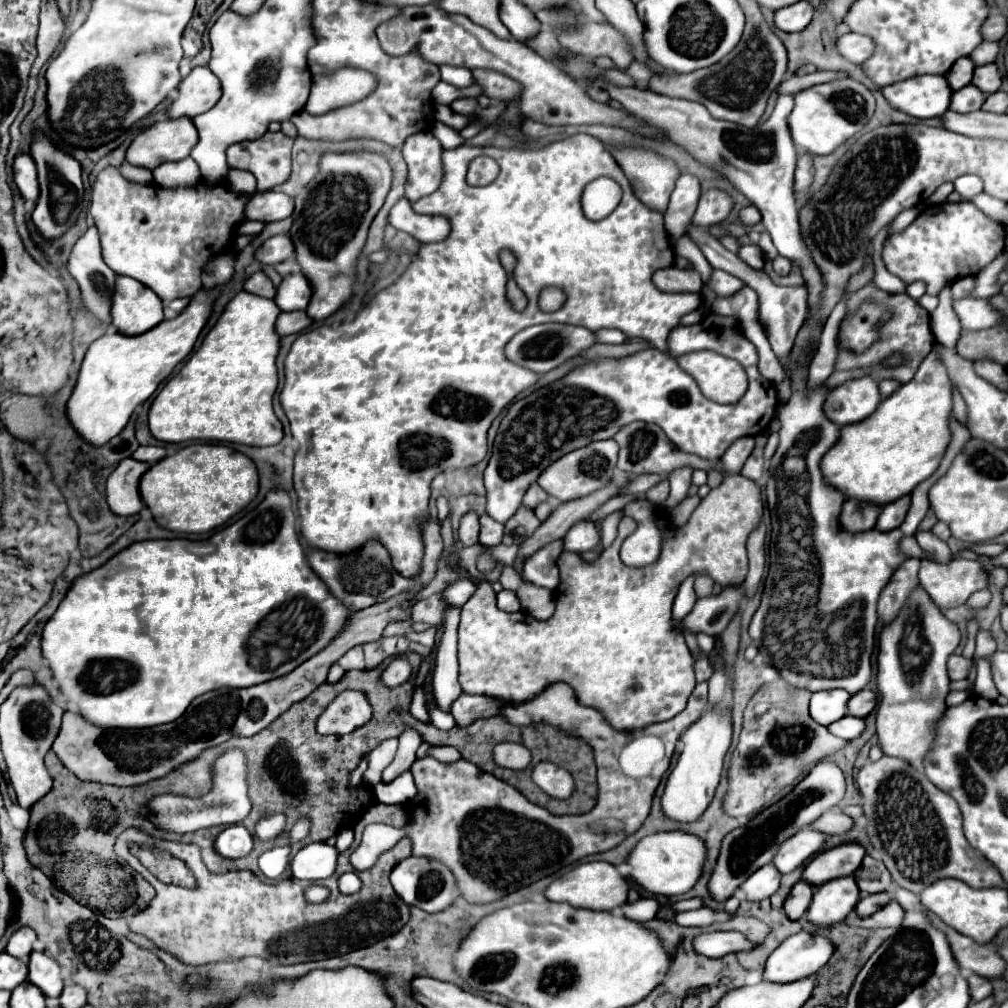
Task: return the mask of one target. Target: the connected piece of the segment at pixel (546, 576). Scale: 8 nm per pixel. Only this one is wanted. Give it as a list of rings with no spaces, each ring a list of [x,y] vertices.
[[[550,541],[548,545],[544,545],[542,549],[538,549],[534,555],[530,555],[524,561],[524,577],[530,583],[548,587],[548,589],[556,589],[556,585],[560,583],[560,571],[558,571],[558,555],[562,553],[562,541]]]

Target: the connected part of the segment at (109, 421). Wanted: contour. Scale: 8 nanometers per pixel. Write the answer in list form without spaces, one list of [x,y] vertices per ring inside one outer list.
[[[202,287],[198,295],[190,299],[186,309],[180,311],[174,319],[164,319],[154,329],[134,337],[126,337],[122,333],[102,335],[102,339],[96,339],[90,345],[80,367],[74,393],[68,399],[68,417],[88,443],[102,445],[116,437],[128,423],[138,403],[144,403],[158,389],[158,385],[170,377],[174,367],[188,357],[212,315],[218,293],[220,287]]]

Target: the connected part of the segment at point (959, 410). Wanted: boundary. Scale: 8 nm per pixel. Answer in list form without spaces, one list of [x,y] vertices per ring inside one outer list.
[[[952,385],[952,401],[954,401],[954,415],[956,415],[956,419],[966,423],[966,405],[964,405],[962,395],[958,395],[958,389],[954,385]]]

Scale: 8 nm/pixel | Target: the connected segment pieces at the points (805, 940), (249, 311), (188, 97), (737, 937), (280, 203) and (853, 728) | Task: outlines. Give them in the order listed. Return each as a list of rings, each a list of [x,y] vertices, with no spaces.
[[[796,933],[768,957],[764,981],[790,983],[794,979],[806,979],[826,965],[832,951],[834,945],[828,939],[810,933]]]
[[[240,291],[226,305],[218,323],[204,337],[200,349],[190,355],[182,369],[164,385],[164,389],[152,401],[152,407],[148,411],[148,425],[158,441],[180,443],[190,439],[216,439],[254,447],[276,445],[282,441],[282,423],[272,407],[272,399],[278,389],[276,357],[282,339],[276,331],[278,313],[280,311],[272,299],[264,299],[248,291]]]
[[[194,67],[178,87],[178,99],[170,107],[170,117],[196,117],[212,109],[220,99],[220,79],[208,67]]]
[[[718,931],[718,933],[702,933],[694,939],[694,949],[706,957],[722,957],[728,953],[752,951],[758,945],[746,939],[746,935],[738,931]]]
[[[266,191],[266,193],[254,193],[248,207],[246,215],[252,221],[278,221],[286,219],[294,213],[294,199],[286,193],[278,191]]]
[[[846,715],[846,717],[838,719],[836,723],[830,723],[830,725],[828,725],[828,731],[830,731],[832,735],[838,735],[840,739],[846,739],[846,741],[848,741],[848,739],[858,737],[858,735],[864,731],[864,719]]]

